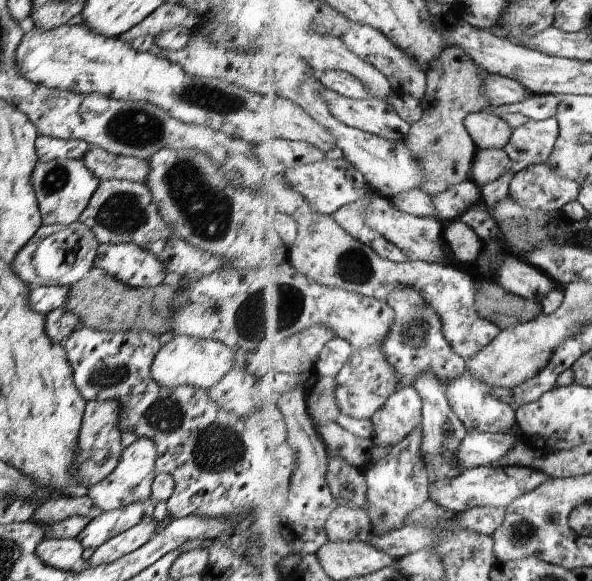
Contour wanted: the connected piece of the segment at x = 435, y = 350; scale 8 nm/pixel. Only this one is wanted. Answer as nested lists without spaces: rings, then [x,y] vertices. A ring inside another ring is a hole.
[[[396,288],[385,299],[394,308],[397,320],[380,349],[396,370],[398,389],[414,387],[416,378],[426,372],[436,375],[443,386],[460,379],[467,369],[467,361],[452,348],[443,333],[441,318],[422,296],[412,288]]]

